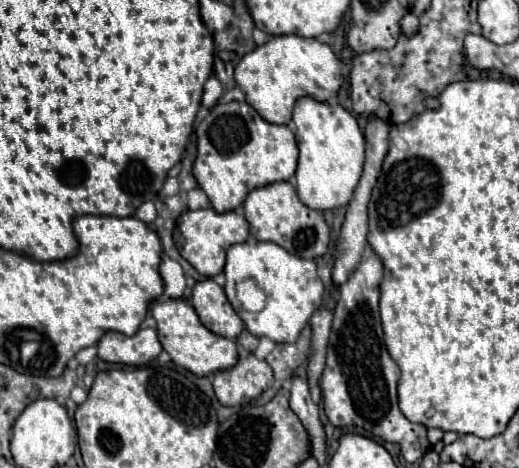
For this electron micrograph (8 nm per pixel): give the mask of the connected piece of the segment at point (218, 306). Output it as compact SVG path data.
M206 278L192 288L192 306L200 322L218 336L234 340L244 330L242 318L234 312L224 290L212 278Z

